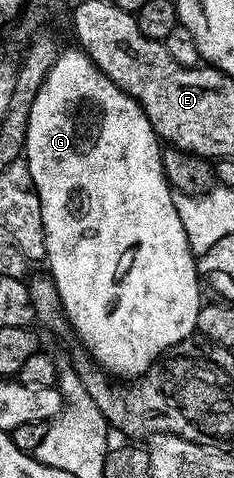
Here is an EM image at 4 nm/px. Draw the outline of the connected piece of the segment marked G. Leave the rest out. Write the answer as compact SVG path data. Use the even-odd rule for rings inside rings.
M79 47L72 48L66 48L51 67L51 71L47 71L45 82L35 95L35 103L31 103L31 119L27 119L27 139L23 160L31 171L31 179L39 195L39 203L43 211L47 272L59 291L61 308L68 321L68 328L72 332L77 332L77 337L81 340L78 342L106 373L117 379L136 379L142 377L165 354L166 349L175 347L181 341L190 340L197 333L197 320L203 304L201 298L203 286L201 278L197 275L197 257L187 243L187 231L183 231L179 211L175 211L174 190L163 171L162 142L151 127L143 107L139 107L134 97L124 93L115 83L111 83L111 79L103 75L100 67L83 50Z

